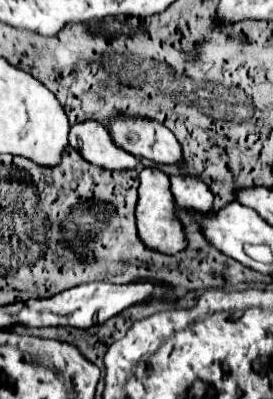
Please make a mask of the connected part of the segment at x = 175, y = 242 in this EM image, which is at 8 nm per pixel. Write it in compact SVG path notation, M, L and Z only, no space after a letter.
M145 167L139 171L139 203L137 203L137 229L141 241L149 249L161 251L161 253L177 253L183 251L187 241L181 231L181 223L175 217L175 207L173 207L173 195L169 191L169 177L155 167Z

